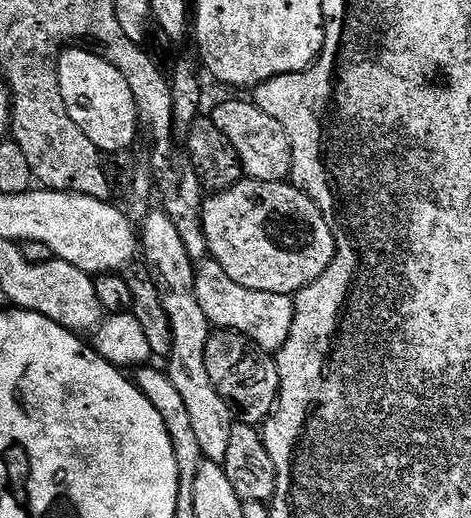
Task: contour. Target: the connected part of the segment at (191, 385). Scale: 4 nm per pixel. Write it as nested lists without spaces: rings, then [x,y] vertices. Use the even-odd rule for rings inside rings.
[[[150,210],[140,223],[139,248],[143,253],[143,263],[159,290],[159,298],[163,298],[163,310],[167,310],[167,318],[171,322],[173,346],[167,357],[169,381],[175,390],[179,390],[183,403],[187,405],[187,414],[191,417],[202,457],[222,465],[227,458],[235,417],[227,402],[219,398],[215,386],[211,386],[211,374],[207,374],[205,351],[211,325],[207,314],[203,314],[203,306],[199,306],[197,301],[195,261],[187,254],[187,246],[183,246],[183,238],[179,238],[175,222],[171,222],[163,210]]]

